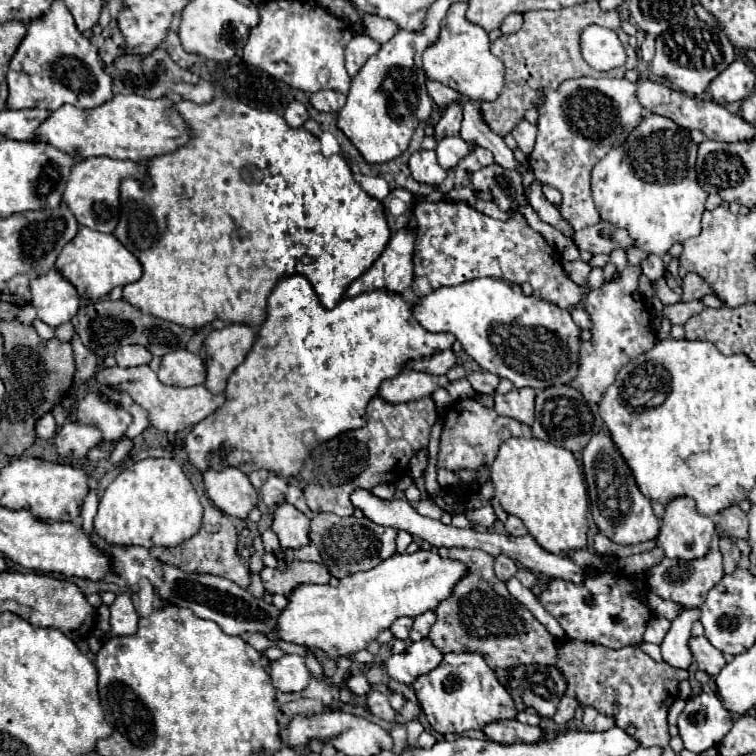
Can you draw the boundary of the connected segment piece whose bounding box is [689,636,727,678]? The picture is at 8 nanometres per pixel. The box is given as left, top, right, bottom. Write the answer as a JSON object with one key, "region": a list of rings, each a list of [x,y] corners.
{"region":[[[705,636],[691,638],[689,646],[691,646],[691,652],[693,652],[693,658],[697,660],[699,670],[707,672],[711,678],[717,678],[719,670],[727,664],[723,654],[717,648],[713,648]]]}

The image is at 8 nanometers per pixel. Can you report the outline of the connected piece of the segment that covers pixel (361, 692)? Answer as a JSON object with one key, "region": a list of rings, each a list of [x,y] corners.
{"region":[[[351,674],[349,680],[347,680],[347,688],[349,688],[353,694],[357,694],[357,696],[365,696],[365,694],[371,692],[371,686],[369,686],[365,674]]]}

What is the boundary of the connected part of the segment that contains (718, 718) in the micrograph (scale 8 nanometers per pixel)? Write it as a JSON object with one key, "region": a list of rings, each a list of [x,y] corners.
{"region":[[[713,692],[689,698],[685,710],[677,720],[679,736],[683,738],[685,748],[697,754],[717,746],[721,738],[731,730],[731,726],[731,712],[725,710],[721,700]]]}

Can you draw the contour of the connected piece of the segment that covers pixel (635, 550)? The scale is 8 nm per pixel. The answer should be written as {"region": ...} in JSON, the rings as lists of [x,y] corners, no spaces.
{"region":[[[601,532],[595,536],[595,550],[597,554],[617,554],[621,558],[629,556],[629,554],[641,554],[645,550],[653,550],[657,546],[657,540],[647,540],[635,546],[623,546],[623,544],[615,544],[611,542],[607,536],[603,536]]]}

